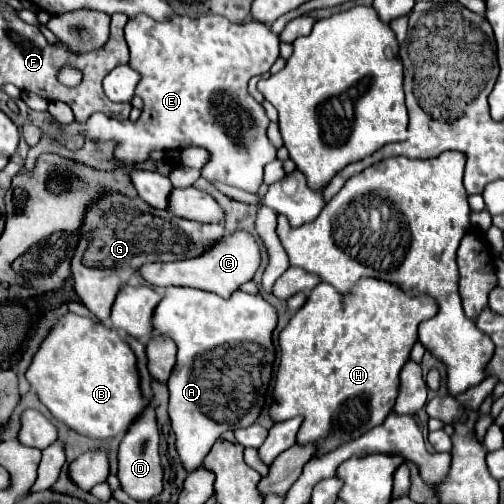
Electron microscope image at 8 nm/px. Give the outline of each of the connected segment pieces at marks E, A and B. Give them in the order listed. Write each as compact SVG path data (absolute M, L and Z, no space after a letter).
M141 15L137 19L129 19L129 23L125 25L125 39L131 51L129 67L141 75L141 81L135 87L135 95L139 95L145 103L141 117L135 122L129 119L118 121L103 113L95 113L91 115L91 119L87 119L87 123L73 121L69 125L63 125L63 129L69 135L81 133L83 137L95 141L115 139L119 143L115 157L125 163L145 161L153 149L171 151L189 145L203 147L209 151L209 161L201 170L203 179L257 193L263 183L263 167L277 157L277 149L267 137L269 117L263 105L249 95L247 83L253 75L263 75L271 69L271 65L279 57L279 35L257 21L231 23L219 15L205 15L199 19L173 17L169 21L155 21Z
M167 287L153 315L155 333L169 335L177 343L177 365L167 381L169 385L169 417L177 437L177 451L187 471L195 471L213 443L225 433L239 427L249 427L263 411L265 395L273 375L275 347L273 331L277 327L277 311L261 295L237 291L231 299L221 299L209 291L191 287Z
M69 313L61 317L61 321L51 329L47 339L41 343L41 349L35 353L31 367L27 369L27 381L33 391L39 395L41 403L53 413L53 417L73 431L89 437L89 439L113 439L125 435L133 421L145 411L147 403L141 391L141 377L137 369L137 357L129 347L127 339L87 317L79 317Z

